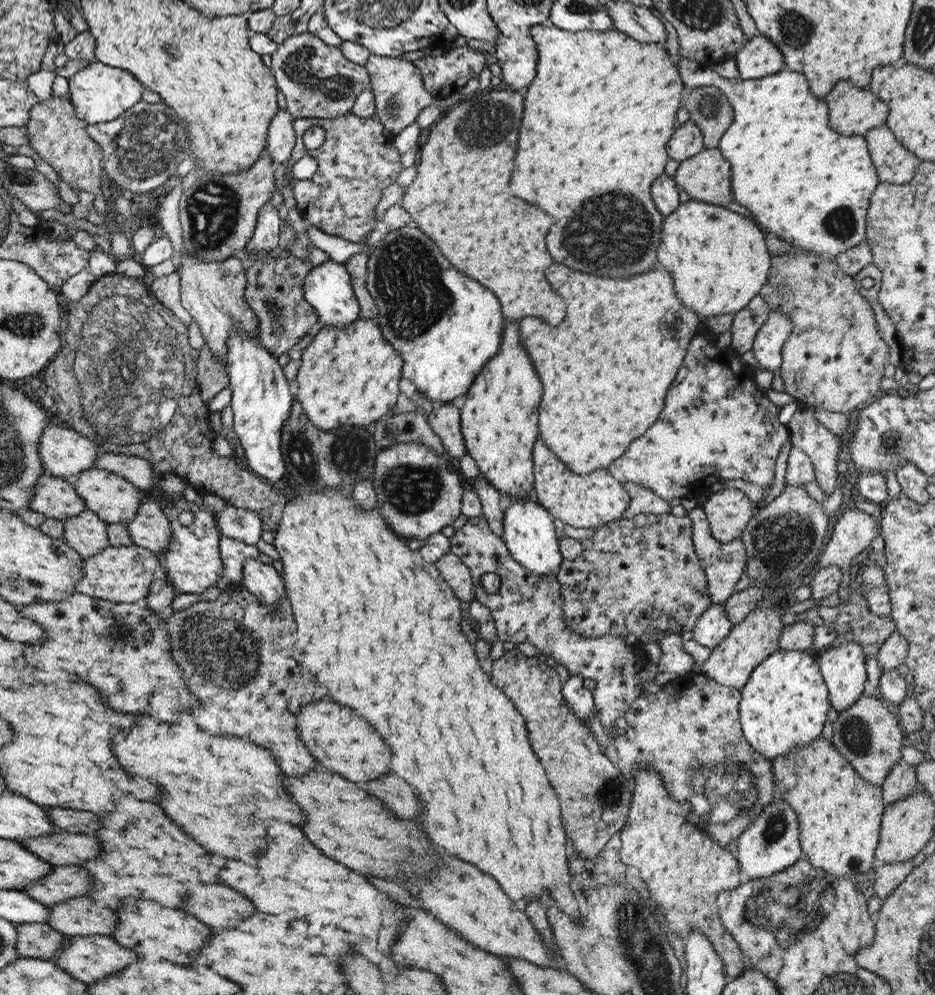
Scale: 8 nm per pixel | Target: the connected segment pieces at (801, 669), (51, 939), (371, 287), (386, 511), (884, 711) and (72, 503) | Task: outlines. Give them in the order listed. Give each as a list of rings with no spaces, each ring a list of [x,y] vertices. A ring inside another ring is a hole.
[[[775,650],[753,669],[740,688],[738,718],[743,738],[770,761],[815,740],[829,710],[827,688],[816,658],[805,651]]]
[[[15,923],[15,952],[23,958],[52,960],[63,943],[63,935],[43,923]]]
[[[409,222],[399,230],[388,232],[374,245],[366,260],[365,289],[377,307],[374,322],[379,326],[383,340],[387,340],[403,360],[400,377],[410,380],[417,392],[437,405],[466,394],[483,364],[495,356],[505,320],[495,296],[477,282],[455,272],[435,244],[413,226]]]
[[[419,442],[397,443],[379,448],[370,484],[375,492],[377,511],[383,522],[404,540],[424,540],[450,526],[460,514],[462,498],[459,475],[443,456],[433,454]]]
[[[861,694],[847,710],[838,713],[831,730],[830,742],[839,752],[839,756],[843,756],[847,764],[863,780],[881,787],[891,771],[891,766],[901,759],[899,748],[902,746],[897,718],[891,714],[882,698],[871,698]]]
[[[45,473],[33,484],[28,508],[46,519],[63,522],[85,511],[87,506],[75,495],[69,479]]]

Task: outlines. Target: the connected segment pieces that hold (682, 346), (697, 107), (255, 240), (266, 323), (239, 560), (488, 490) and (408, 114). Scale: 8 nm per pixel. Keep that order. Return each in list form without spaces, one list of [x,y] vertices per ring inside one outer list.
[[[551,264],[545,270],[545,280],[561,296],[565,306],[569,300],[569,306],[563,322],[553,332],[549,326],[539,326],[539,340],[537,334],[527,334],[523,340],[523,348],[543,386],[539,438],[571,472],[583,476],[609,466],[625,452],[631,440],[655,422],[665,404],[665,392],[687,353],[687,345],[698,332],[699,318],[691,308],[677,302],[671,278],[661,266],[625,280],[605,280]]]
[[[716,86],[683,87],[681,108],[689,112],[689,121],[697,124],[704,149],[713,149],[733,120],[731,104]]]
[[[269,200],[259,208],[255,230],[247,245],[248,250],[258,250],[262,253],[271,252],[273,248],[277,247],[279,226],[277,209]]]
[[[263,254],[244,268],[246,286],[243,299],[257,316],[257,336],[263,348],[277,358],[285,354],[299,339],[317,327],[317,314],[303,298],[304,278],[311,270],[309,260],[299,260],[295,256],[273,258]]]
[[[221,536],[218,550],[223,567],[221,567],[219,579],[215,581],[215,586],[213,586],[214,592],[224,589],[231,582],[242,580],[241,565],[243,565],[243,561],[260,555],[256,546],[243,544],[241,540],[233,540],[233,538],[225,538],[224,536]]]
[[[479,474],[473,478],[475,493],[482,507],[482,516],[489,530],[502,538],[503,534],[503,497],[493,489]]]
[[[369,55],[364,64],[365,71],[369,76],[369,87],[373,93],[375,102],[375,114],[377,120],[383,124],[383,132],[391,136],[396,135],[405,126],[415,123],[415,118],[423,108],[433,104],[433,97],[423,88],[419,72],[412,66],[413,62],[403,60],[400,57]]]

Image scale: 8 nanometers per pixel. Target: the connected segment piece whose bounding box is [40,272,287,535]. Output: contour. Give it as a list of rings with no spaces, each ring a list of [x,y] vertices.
[[[115,272],[95,279],[83,298],[77,302],[69,301],[65,308],[67,315],[60,350],[40,373],[43,387],[53,390],[52,399],[59,422],[86,435],[105,452],[143,458],[151,462],[151,468],[157,475],[165,471],[179,474],[185,484],[201,494],[213,494],[227,505],[255,512],[259,515],[261,528],[274,535],[287,498],[283,492],[271,490],[272,486],[259,476],[257,494],[251,494],[255,490],[255,474],[253,476],[247,468],[247,476],[239,476],[237,468],[241,464],[237,460],[223,456],[217,458],[211,454],[214,437],[209,425],[209,410],[199,396],[195,380],[200,349],[194,349],[187,343],[187,328],[181,318],[150,295],[142,280],[127,280]]]

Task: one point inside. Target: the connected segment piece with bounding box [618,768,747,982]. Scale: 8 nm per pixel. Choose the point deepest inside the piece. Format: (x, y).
(684, 870)

